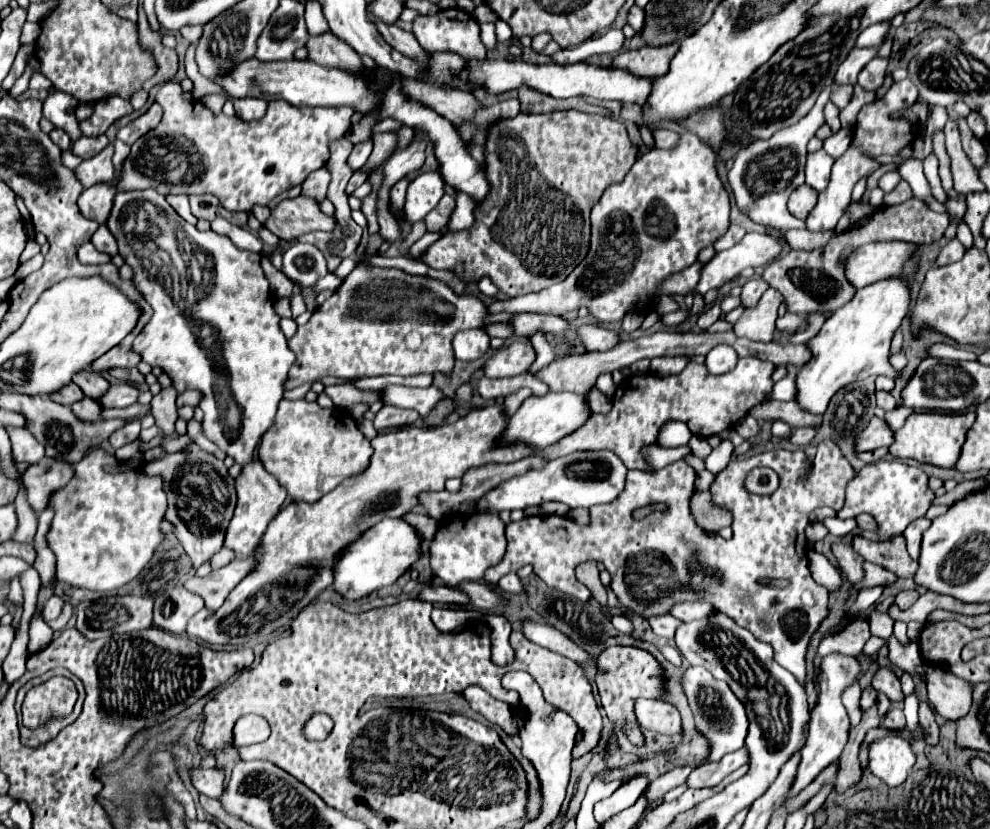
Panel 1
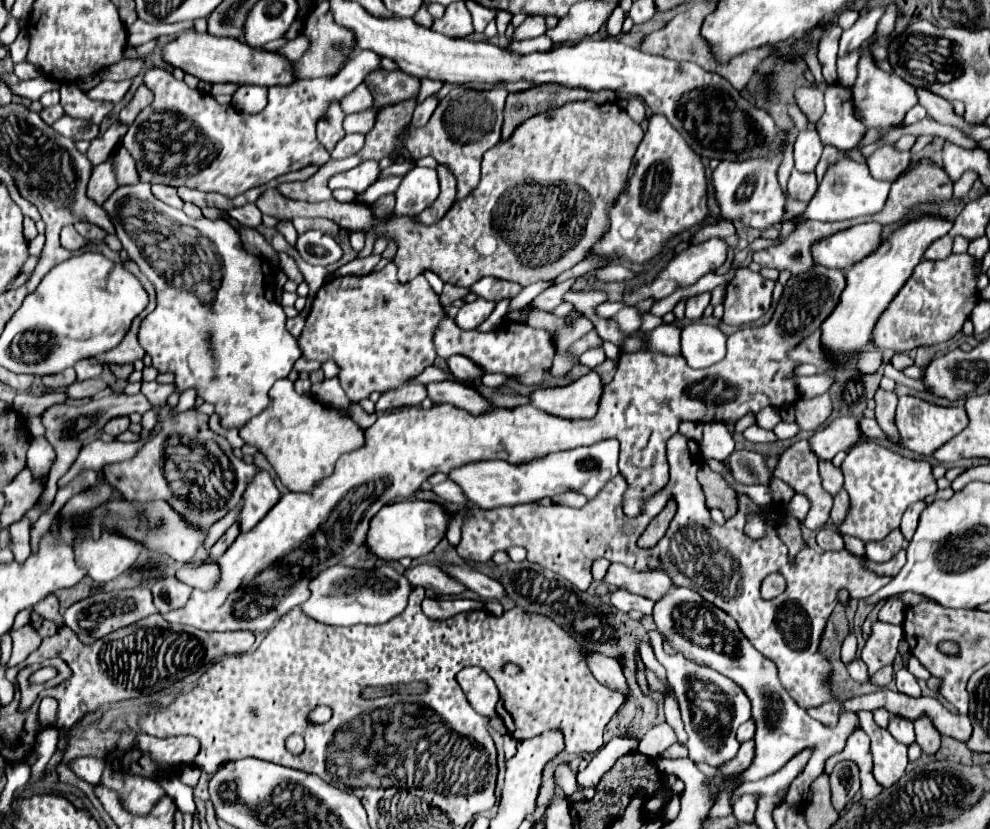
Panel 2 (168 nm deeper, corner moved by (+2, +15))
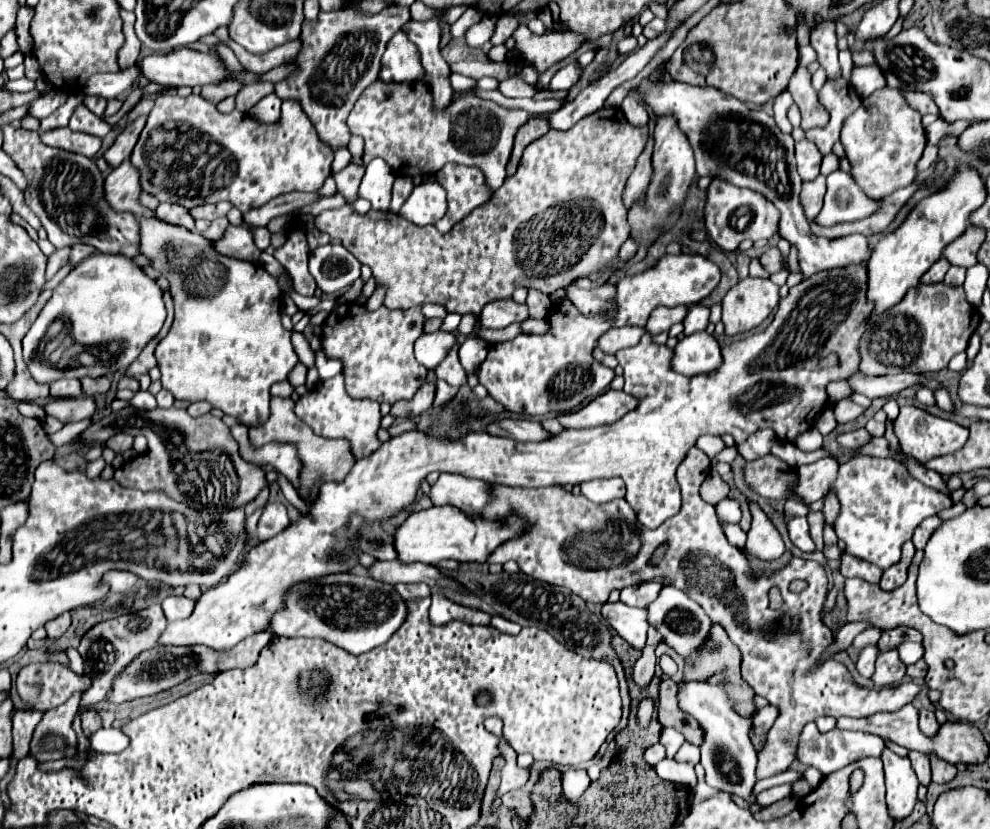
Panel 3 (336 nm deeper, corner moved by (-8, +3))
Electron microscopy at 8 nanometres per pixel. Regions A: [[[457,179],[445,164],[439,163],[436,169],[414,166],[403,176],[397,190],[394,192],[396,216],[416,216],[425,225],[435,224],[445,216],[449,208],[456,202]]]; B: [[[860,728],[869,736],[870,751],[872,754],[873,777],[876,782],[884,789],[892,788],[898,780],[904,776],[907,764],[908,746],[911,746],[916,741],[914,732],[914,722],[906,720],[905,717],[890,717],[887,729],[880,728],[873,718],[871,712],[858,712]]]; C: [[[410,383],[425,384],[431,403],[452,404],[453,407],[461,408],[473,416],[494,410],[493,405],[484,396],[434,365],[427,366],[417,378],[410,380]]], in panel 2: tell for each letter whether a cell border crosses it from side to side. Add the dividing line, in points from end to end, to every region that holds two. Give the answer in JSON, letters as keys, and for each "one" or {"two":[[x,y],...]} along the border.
{"A":{"two":[[436,169],[439,184],[438,195],[428,207],[416,216]]},"B":{"two":[[886,730],[896,739],[906,747]]},"C":{"two":[[452,378],[438,381],[425,384]]}}

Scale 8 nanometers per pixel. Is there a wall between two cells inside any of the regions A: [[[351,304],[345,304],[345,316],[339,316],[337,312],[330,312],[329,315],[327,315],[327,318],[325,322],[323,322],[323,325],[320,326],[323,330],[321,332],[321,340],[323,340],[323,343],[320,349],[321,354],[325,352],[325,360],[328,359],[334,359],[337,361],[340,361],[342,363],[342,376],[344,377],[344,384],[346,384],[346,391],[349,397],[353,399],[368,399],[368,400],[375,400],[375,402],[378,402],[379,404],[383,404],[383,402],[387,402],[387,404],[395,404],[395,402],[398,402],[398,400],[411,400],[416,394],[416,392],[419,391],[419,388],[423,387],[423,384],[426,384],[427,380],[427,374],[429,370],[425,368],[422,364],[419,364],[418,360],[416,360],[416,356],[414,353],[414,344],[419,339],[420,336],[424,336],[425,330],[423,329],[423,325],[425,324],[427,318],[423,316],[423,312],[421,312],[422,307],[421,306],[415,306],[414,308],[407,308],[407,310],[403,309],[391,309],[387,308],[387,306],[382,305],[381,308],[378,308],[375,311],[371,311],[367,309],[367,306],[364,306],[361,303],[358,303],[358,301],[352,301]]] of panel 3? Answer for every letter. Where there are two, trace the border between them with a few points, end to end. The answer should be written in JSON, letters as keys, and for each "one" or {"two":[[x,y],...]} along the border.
{"A":"one"}

